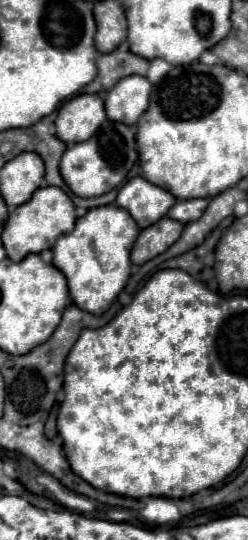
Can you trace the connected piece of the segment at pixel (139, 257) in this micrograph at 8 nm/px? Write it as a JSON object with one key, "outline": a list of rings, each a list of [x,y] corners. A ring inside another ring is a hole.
{"outline":[[[163,218],[157,224],[153,224],[151,228],[141,230],[135,248],[131,250],[131,262],[133,264],[145,264],[147,260],[159,256],[161,252],[165,252],[179,236],[181,236],[183,224],[179,224],[177,220],[171,218]]]}

